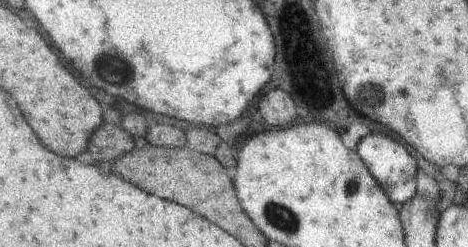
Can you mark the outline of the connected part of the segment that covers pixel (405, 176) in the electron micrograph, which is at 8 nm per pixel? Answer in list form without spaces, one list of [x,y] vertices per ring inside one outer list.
[[[376,133],[366,136],[359,144],[357,152],[361,155],[364,163],[371,170],[371,174],[380,182],[386,190],[388,197],[396,207],[402,207],[415,198],[417,193],[417,175],[419,173],[416,159],[406,151],[404,145],[394,141],[388,135]]]

